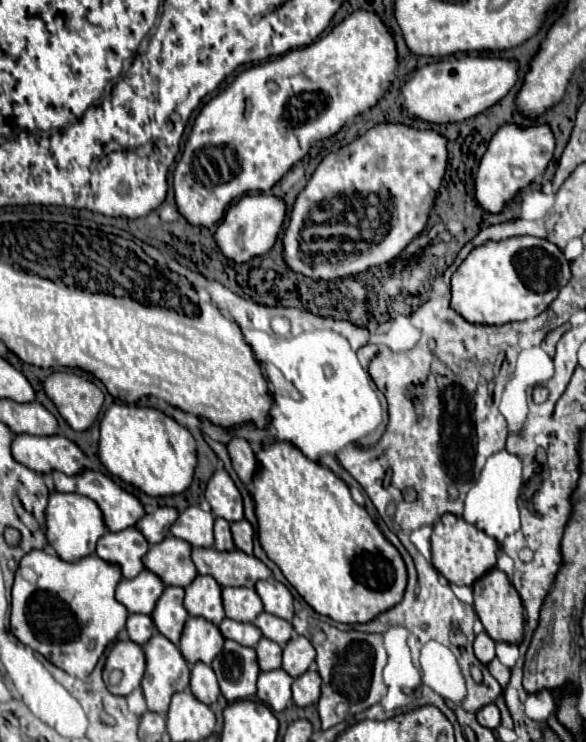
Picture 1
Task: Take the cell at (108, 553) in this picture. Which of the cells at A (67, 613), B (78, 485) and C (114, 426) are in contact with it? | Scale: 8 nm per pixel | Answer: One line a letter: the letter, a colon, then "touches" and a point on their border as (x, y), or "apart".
A: touches (111, 562)
B: touches (121, 529)
C: apart

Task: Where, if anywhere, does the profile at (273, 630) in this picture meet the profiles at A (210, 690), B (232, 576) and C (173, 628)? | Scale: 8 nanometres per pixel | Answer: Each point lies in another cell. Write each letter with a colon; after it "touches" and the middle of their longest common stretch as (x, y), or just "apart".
A: apart
B: apart
C: apart

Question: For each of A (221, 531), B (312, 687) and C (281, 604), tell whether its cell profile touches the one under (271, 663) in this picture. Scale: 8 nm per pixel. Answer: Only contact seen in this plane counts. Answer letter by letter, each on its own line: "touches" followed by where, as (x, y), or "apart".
A: apart
B: apart
C: apart

